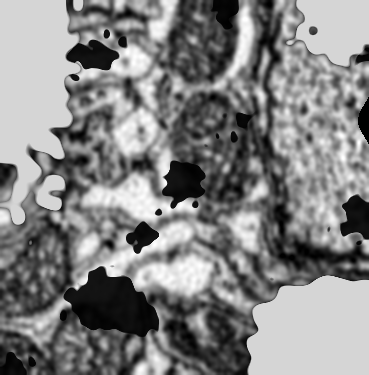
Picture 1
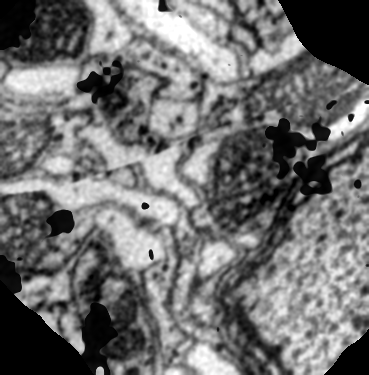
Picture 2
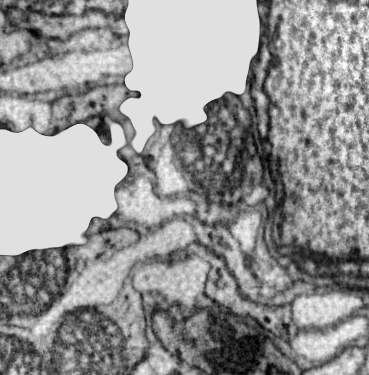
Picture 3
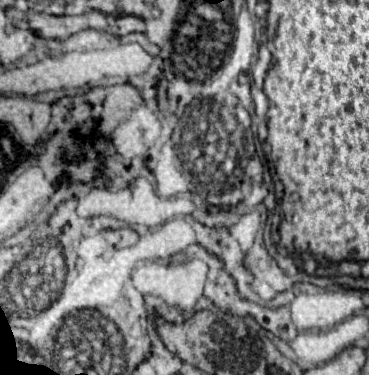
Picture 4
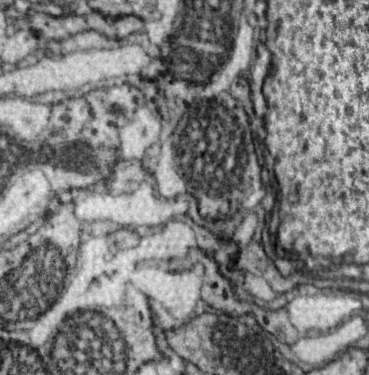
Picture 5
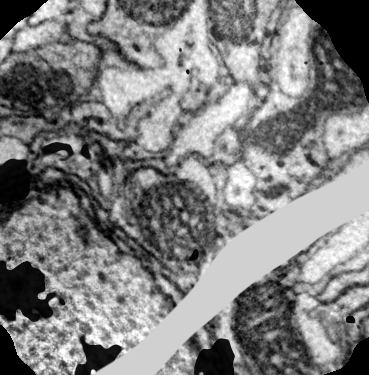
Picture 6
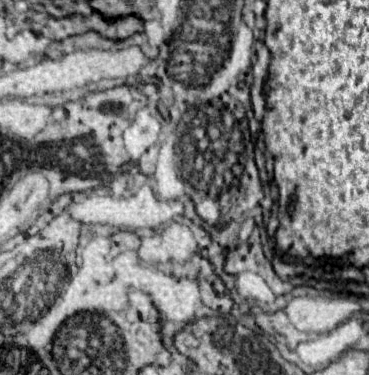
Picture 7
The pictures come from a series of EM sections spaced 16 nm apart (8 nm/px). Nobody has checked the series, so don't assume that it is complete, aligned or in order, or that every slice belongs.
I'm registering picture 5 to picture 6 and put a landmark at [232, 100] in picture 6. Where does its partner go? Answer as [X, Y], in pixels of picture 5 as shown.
[95, 212]

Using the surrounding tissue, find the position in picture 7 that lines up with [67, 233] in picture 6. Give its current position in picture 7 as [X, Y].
[306, 204]

